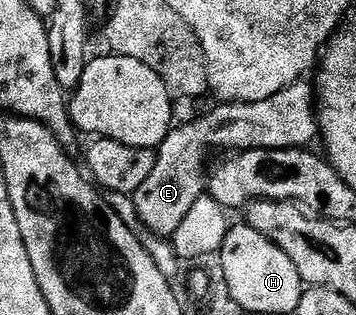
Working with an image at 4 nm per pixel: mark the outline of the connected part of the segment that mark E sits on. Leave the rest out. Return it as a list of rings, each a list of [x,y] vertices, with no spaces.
[[[306,80],[293,82],[288,88],[276,92],[268,100],[259,102],[244,102],[241,104],[222,104],[217,107],[215,114],[210,114],[206,122],[198,118],[187,126],[171,129],[166,136],[166,141],[157,147],[158,159],[155,162],[154,171],[148,176],[142,187],[133,195],[138,198],[135,206],[138,209],[140,220],[147,225],[152,233],[161,236],[177,235],[187,225],[190,213],[198,202],[198,197],[204,194],[204,170],[202,174],[202,161],[206,158],[206,149],[209,146],[219,146],[226,152],[241,152],[244,150],[293,150],[295,148],[310,148],[320,134],[320,114],[316,109],[316,90]]]

